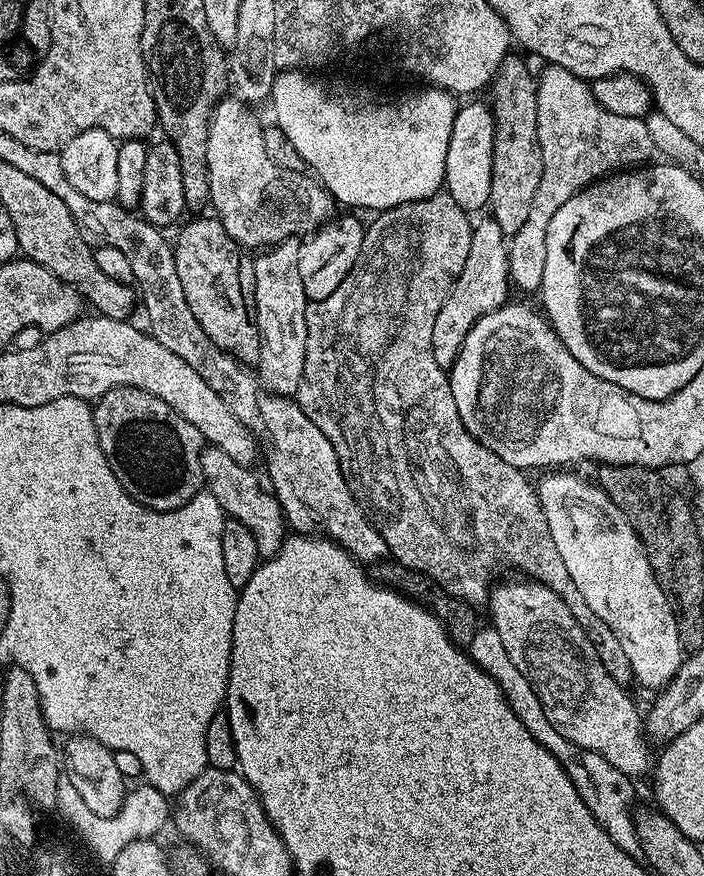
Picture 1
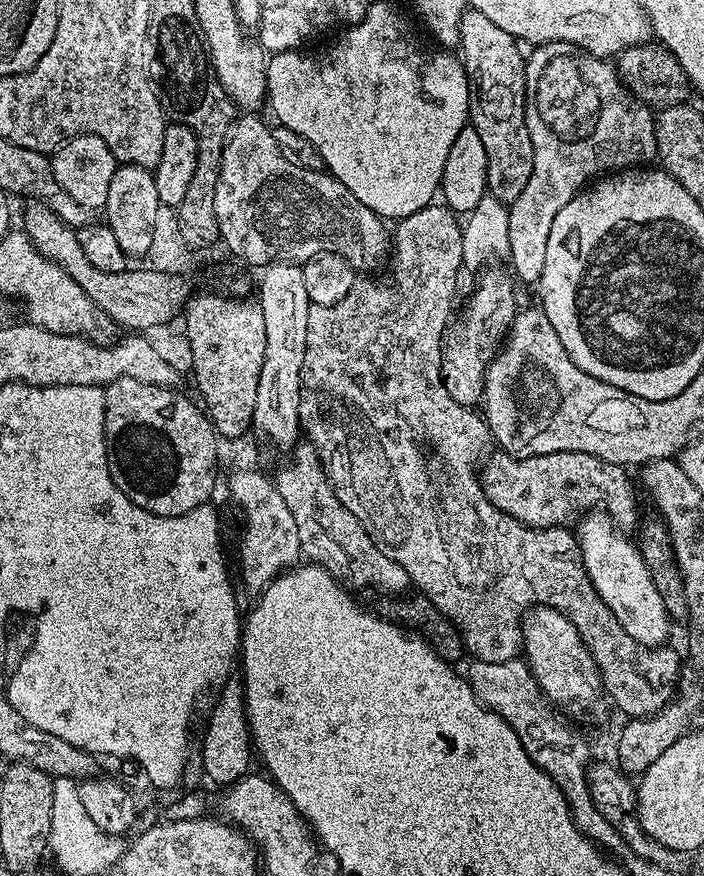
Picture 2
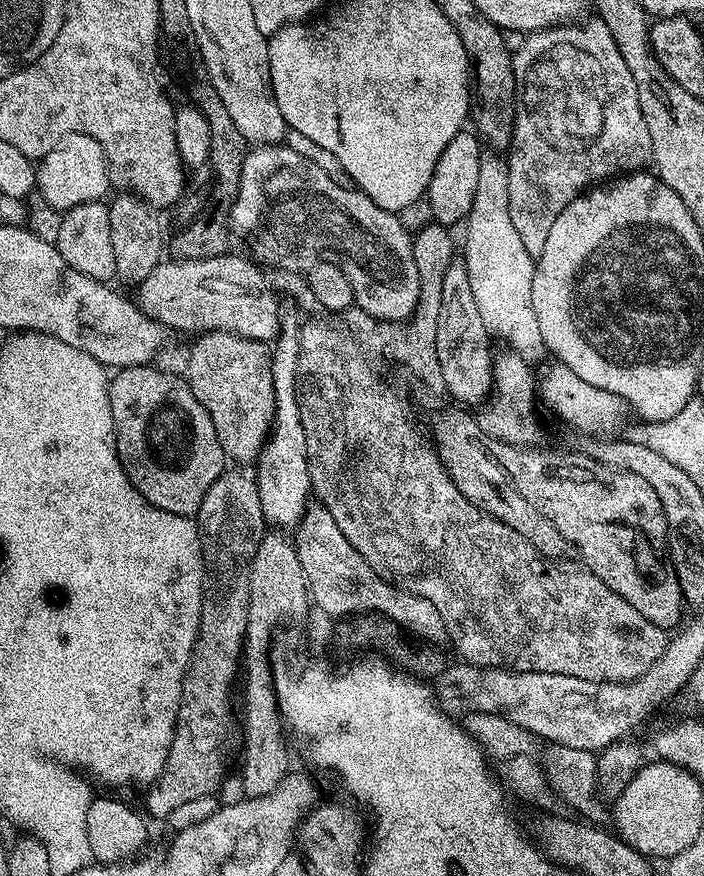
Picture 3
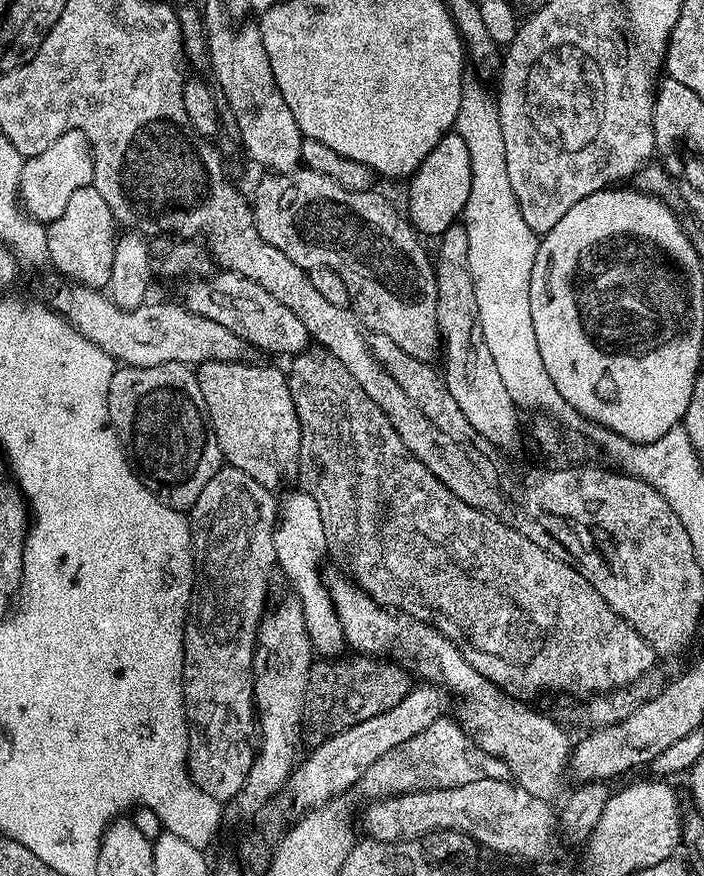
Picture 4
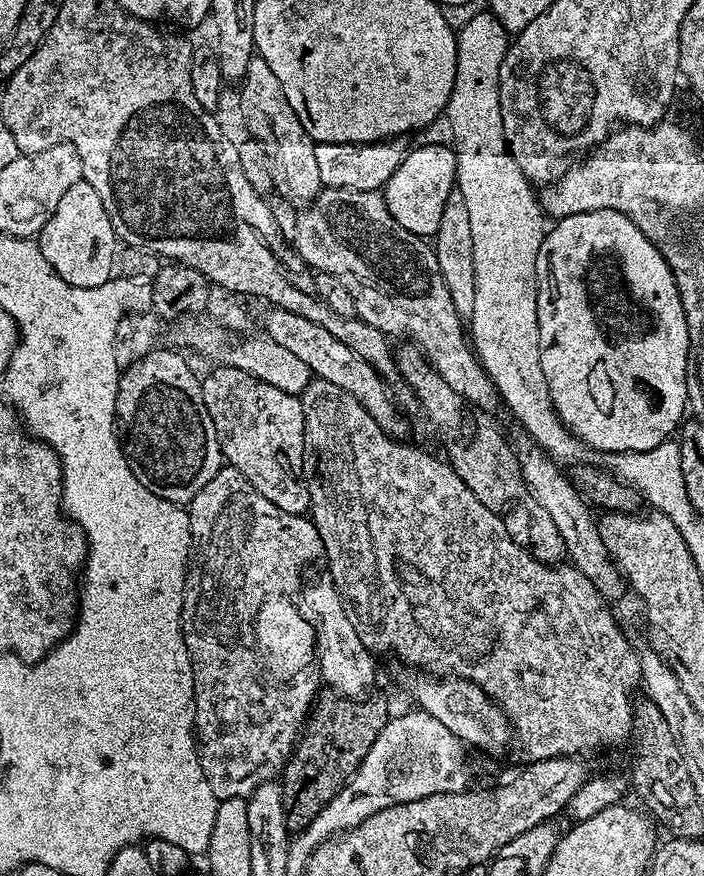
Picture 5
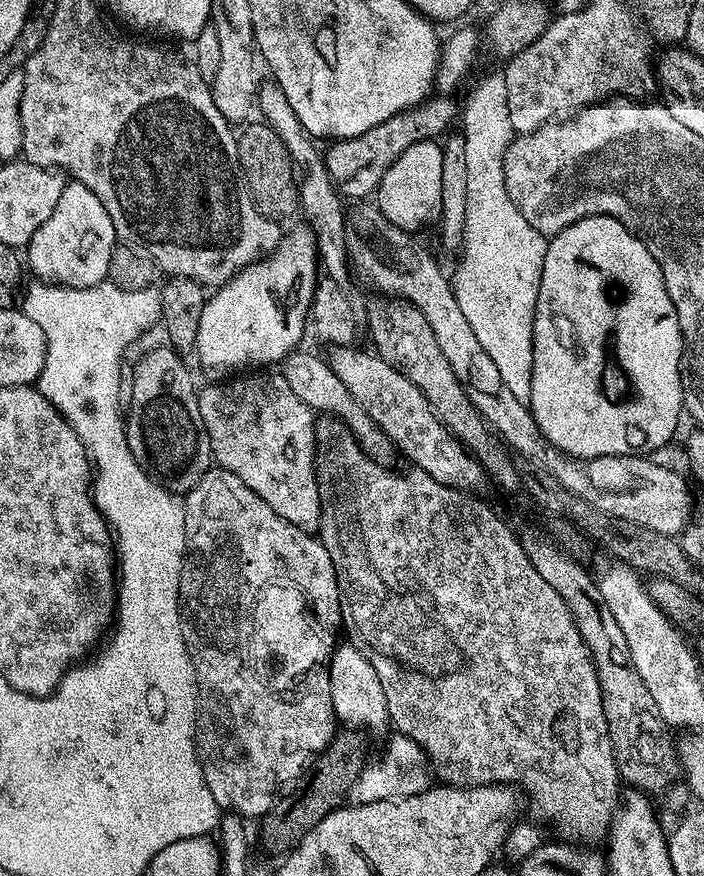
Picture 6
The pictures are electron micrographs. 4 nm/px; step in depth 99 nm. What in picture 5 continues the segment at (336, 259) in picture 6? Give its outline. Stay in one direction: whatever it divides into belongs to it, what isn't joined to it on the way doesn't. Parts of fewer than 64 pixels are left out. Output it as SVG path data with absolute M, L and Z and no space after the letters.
M253 55L250 66L246 66L246 74L238 85L238 91L240 116L248 127L247 135L266 149L275 191L280 191L292 204L311 204L324 188L314 154L317 141L312 140L310 134L306 134L302 122L298 122L298 114L294 114L294 106L290 106L274 70L266 66L261 56Z

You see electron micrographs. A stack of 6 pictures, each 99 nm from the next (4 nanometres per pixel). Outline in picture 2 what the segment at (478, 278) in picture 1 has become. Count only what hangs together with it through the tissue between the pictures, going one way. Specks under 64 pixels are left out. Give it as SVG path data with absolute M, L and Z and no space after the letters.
M491 268L479 273L480 285L473 290L460 321L456 325L453 323L445 331L440 346L440 377L444 379L450 398L465 406L475 405L475 400L477 403L483 397L484 371L490 359L488 344L499 345L507 337L508 329L518 311L511 277L506 272L504 274Z

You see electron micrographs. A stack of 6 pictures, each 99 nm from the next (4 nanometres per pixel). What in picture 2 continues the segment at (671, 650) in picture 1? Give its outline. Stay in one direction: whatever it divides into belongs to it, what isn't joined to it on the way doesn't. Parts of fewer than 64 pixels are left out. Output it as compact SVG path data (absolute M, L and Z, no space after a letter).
M589 511L584 518L574 528L574 540L578 545L578 559L583 575L586 580L588 576L593 590L597 592L595 595L599 603L611 610L628 639L633 640L637 646L648 650L661 647L667 641L664 639L668 636L670 617L639 547L633 541L631 544L624 537L627 535L603 511Z

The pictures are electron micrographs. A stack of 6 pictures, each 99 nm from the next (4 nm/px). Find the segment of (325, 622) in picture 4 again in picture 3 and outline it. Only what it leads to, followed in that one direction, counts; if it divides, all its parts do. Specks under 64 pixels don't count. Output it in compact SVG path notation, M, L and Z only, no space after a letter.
M285 319L280 325L278 337L270 348L276 403L272 430L268 434L268 441L264 443L264 449L260 452L260 459L254 464L254 479L258 498L262 502L264 519L269 525L280 530L292 530L299 525L312 496L310 466L306 458L306 430L302 430L302 414L298 410L296 397L299 353L300 328L294 321Z

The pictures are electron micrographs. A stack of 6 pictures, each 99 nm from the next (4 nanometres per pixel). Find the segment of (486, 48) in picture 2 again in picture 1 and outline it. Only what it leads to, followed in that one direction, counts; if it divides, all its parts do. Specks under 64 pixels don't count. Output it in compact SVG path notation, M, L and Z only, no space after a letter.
M523 55L505 56L500 69L492 78L490 107L494 118L494 162L490 174L490 198L488 208L491 219L502 226L502 234L511 238L518 234L530 218L530 206L534 203L534 194L542 182L542 150L538 142L538 94L537 77L532 76Z

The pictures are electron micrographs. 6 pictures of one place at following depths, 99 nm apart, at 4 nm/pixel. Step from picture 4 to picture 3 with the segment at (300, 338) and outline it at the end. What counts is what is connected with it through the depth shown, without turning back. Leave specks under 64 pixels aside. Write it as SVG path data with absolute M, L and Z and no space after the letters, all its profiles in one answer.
M225 254L205 260L165 259L137 285L137 294L134 295L137 307L170 330L174 328L192 332L191 334L228 332L264 343L275 341L280 333L282 318L278 316L276 300L265 283L266 278L262 272L264 270L251 259L243 260L240 256L232 255Z

